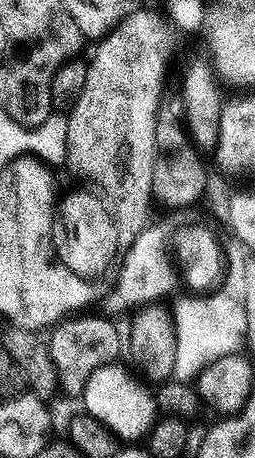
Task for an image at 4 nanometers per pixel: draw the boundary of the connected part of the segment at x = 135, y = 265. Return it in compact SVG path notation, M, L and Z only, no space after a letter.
M173 209L167 211L159 222L144 226L137 237L129 243L127 254L123 255L124 264L116 284L116 288L108 298L109 306L114 310L141 307L145 304L160 300L178 283L178 276L170 257L170 238L175 228L186 225L187 209Z

